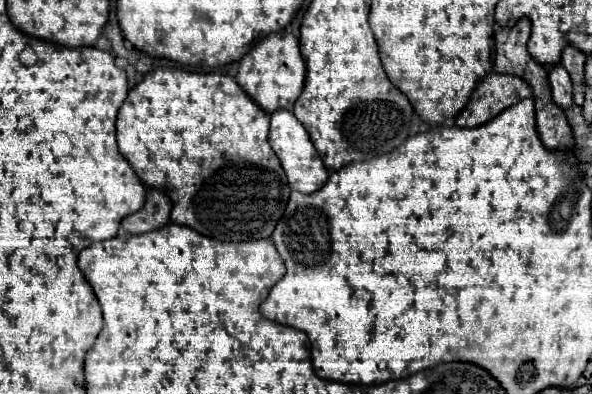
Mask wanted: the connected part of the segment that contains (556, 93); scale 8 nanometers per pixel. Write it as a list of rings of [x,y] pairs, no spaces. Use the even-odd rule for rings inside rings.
[[[563,65],[551,67],[549,81],[551,81],[555,105],[561,109],[569,109],[573,105],[573,95],[571,95],[571,79],[569,79],[569,73],[565,71],[565,67]]]

